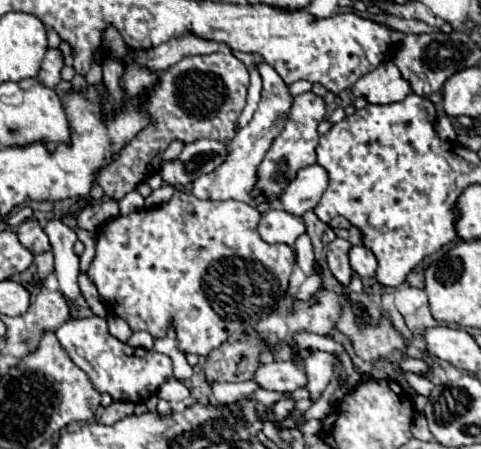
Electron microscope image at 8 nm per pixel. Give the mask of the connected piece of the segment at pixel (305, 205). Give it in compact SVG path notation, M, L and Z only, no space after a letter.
M318 163L298 171L296 179L284 189L280 203L292 215L304 215L320 203L324 189L328 187L328 173Z

